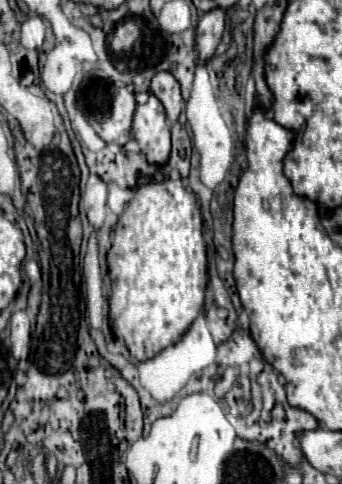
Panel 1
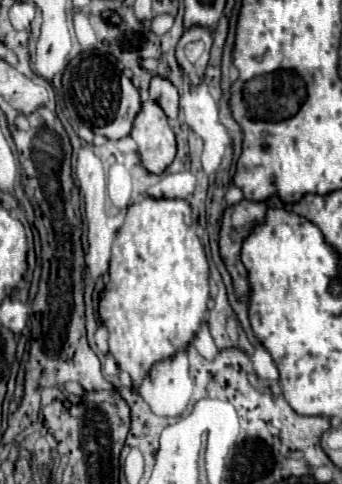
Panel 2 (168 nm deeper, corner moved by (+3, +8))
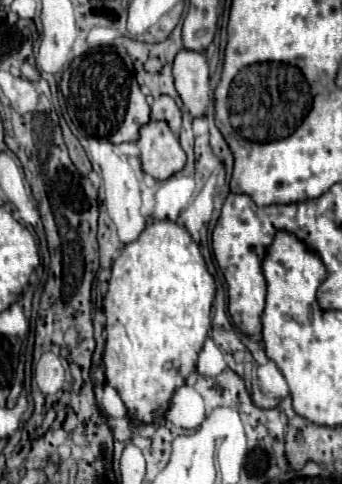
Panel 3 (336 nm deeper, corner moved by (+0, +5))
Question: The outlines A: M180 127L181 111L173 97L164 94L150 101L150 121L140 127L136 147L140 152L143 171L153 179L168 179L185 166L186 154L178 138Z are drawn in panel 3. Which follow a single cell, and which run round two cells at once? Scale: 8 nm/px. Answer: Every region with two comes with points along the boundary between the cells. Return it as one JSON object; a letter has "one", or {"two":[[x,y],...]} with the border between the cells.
{"A":{"two":[[150,119],[164,120],[177,136]]}}

